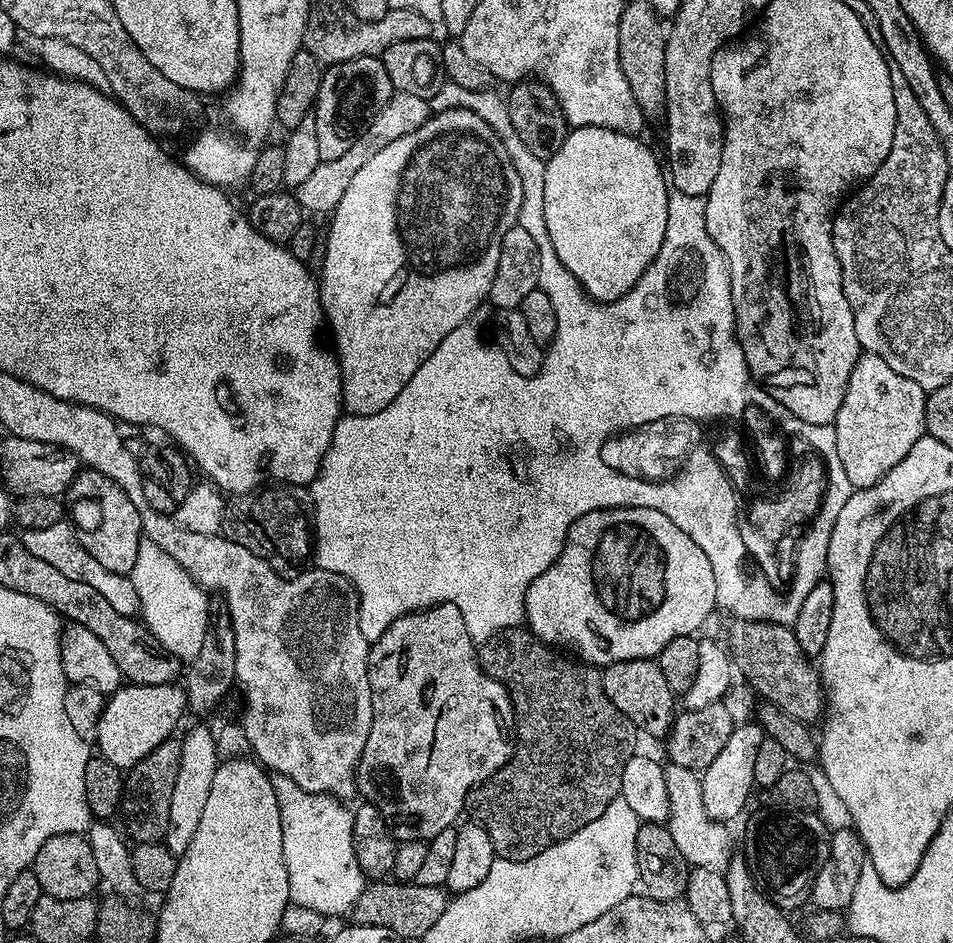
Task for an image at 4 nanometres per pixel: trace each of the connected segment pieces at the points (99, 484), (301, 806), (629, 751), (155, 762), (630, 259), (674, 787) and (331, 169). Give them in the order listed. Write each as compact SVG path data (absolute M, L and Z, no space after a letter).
M93 470L77 472L66 493L66 508L70 513L71 523L79 529L82 546L90 550L90 555L100 565L123 576L134 570L138 562L138 546L142 539L140 514L115 482Z
M273 775L272 786L278 798L282 822L282 854L288 875L291 903L313 908L325 918L351 913L364 892L366 877L354 854L352 812L347 803L334 796L302 790L290 778Z
M527 627L507 628L490 638L486 638L479 645L478 655L480 657L480 665L485 674L498 682L502 682L502 686L506 686L506 690L510 694L516 726L514 729L512 756L493 776L486 778L477 788L470 790L466 812L467 815L472 815L469 817L475 823L482 826L482 830L486 830L486 834L490 834L490 842L494 842L494 850L499 859L529 860L538 854L542 854L547 848L554 846L560 840L564 840L570 834L574 834L579 828L586 826L594 818L601 816L606 810L606 806L610 806L610 802L614 802L614 798L620 795L622 770L626 766L628 759L634 755L635 748L632 747L636 744L638 730L628 721L626 714L622 714L622 710L618 710L618 706L614 706L614 702L610 702L610 698L606 698L604 687L602 686L602 672L599 667L583 663L579 659L557 650L555 647L543 644L533 632L528 631Z
M168 739L146 754L124 776L122 817L128 823L127 835L136 844L155 844L163 841L170 818L170 798L174 798L174 782L178 778L181 758L180 740Z
M572 128L568 137L558 146L558 150L544 165L544 221L550 242L554 246L554 254L558 254L558 262L566 266L566 270L576 279L577 284L584 290L585 296L593 300L607 302L617 300L626 295L642 278L642 274L654 262L658 250L662 246L662 238L666 238L666 218L668 217L668 198L670 184L666 179L665 169L656 161L656 156L643 144L643 139L627 136L605 128Z
M668 762L664 764L664 778L666 780L666 798L668 799L666 825L682 858L692 868L723 872L734 855L734 849L728 845L732 836L728 833L729 825L727 823L712 820L710 814L706 814L706 806L702 803L702 782L698 772Z
M393 91L386 106L382 106L382 110L378 110L378 114L369 122L368 129L354 142L354 146L350 146L350 150L346 150L346 154L342 154L342 158L321 160L318 170L314 170L314 174L310 174L310 178L306 178L306 182L302 182L294 190L296 201L300 203L300 207L308 214L312 214L312 212L331 214L338 206L338 202L342 202L342 194L346 194L346 186L350 186L354 174L358 174L358 170L362 170L362 166L366 166L366 162L370 162L370 158L374 158L374 154L378 154L378 150L390 146L390 142L398 142L398 138L402 138L402 134L410 134L414 130L418 130L418 126L426 123L429 115L430 109L425 97Z

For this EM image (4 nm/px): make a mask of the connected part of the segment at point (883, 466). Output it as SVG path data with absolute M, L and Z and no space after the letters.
M864 352L858 358L854 370L850 370L850 380L846 382L846 394L842 398L842 406L838 406L838 414L834 421L836 430L836 445L838 446L838 459L846 469L846 478L850 478L853 489L869 488L874 486L906 454L910 454L910 446L918 442L920 436L925 435L924 401L926 393L918 382L910 382L910 378L902 378L902 374L890 370L886 362L875 352Z

